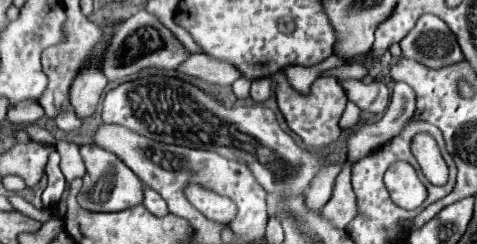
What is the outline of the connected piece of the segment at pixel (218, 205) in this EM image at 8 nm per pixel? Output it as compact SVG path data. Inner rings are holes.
M188 185L186 197L192 201L192 205L200 213L204 213L212 221L228 223L234 217L234 203L228 197L222 197L204 187L198 187L198 185Z

